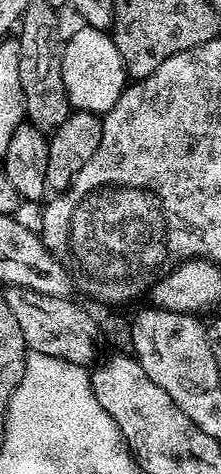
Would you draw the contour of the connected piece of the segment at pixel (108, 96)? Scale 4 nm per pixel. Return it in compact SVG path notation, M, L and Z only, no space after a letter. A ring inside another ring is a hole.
M78 26L74 33L65 37L62 47L62 77L64 78L64 90L68 94L68 102L71 109L80 112L96 112L105 114L116 106L120 94L128 85L124 58L120 58L120 50L116 50L116 42L109 31L89 26Z

